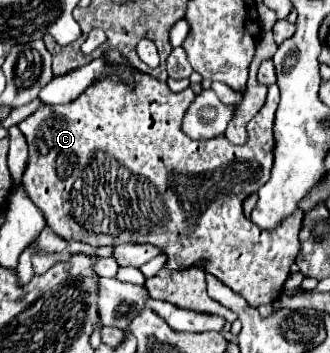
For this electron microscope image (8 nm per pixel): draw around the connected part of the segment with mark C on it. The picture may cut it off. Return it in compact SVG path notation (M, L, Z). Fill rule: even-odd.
M138 75L138 83L136 87L128 87L124 83L120 83L118 79L102 79L96 81L94 85L90 85L78 99L74 99L68 105L44 105L42 109L38 109L36 113L32 113L30 117L26 117L18 127L24 133L26 141L28 141L28 165L26 171L22 175L22 187L28 193L28 197L34 201L34 205L42 211L46 225L64 241L82 241L82 243L152 243L162 247L162 251L168 255L168 267L170 269L180 269L180 267L190 267L190 265L202 265L206 267L208 273L216 275L224 285L228 285L234 293L242 295L252 307L260 307L266 303L274 303L282 289L286 279L290 277L290 267L296 261L296 255L300 251L300 241L298 241L298 233L302 227L304 212L299 209L286 219L286 223L282 223L278 229L274 231L262 231L258 229L258 225L254 225L252 221L248 221L242 213L242 201L252 195L258 193L258 189L270 179L270 169L274 163L274 113L278 109L278 85L270 85L268 87L268 97L264 107L260 109L260 113L254 115L254 119L248 123L250 131L248 131L248 141L244 145L232 145L226 137L214 137L210 141L192 141L190 137L186 137L186 133L182 133L182 117L186 113L186 109L190 107L190 101L194 101L194 91L188 87L180 93L172 93L170 87L166 85L166 81L160 81L156 77L150 75Z

